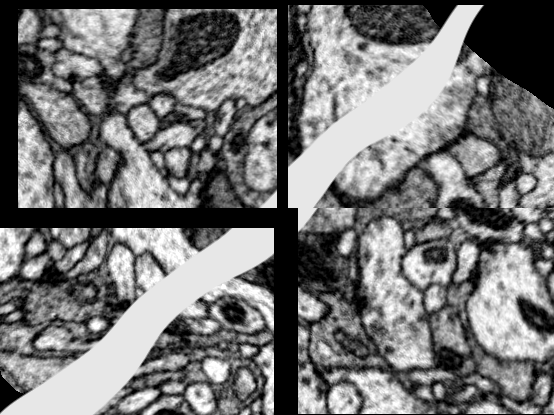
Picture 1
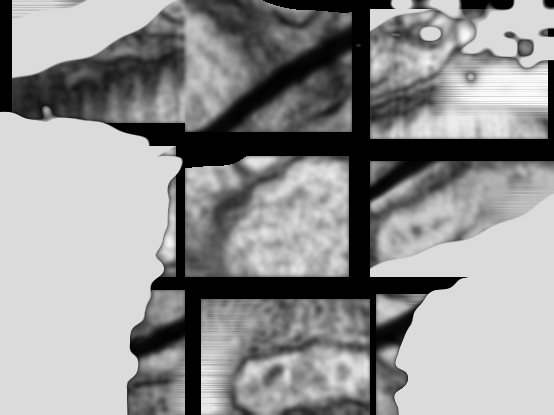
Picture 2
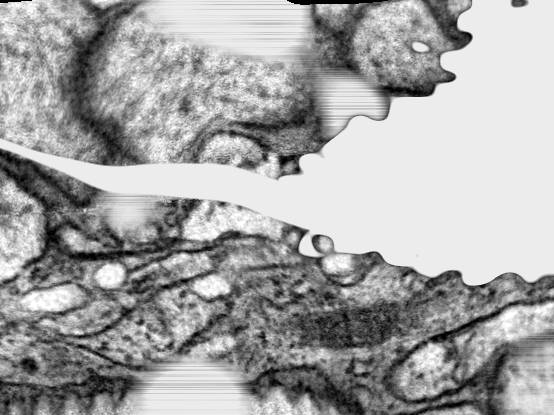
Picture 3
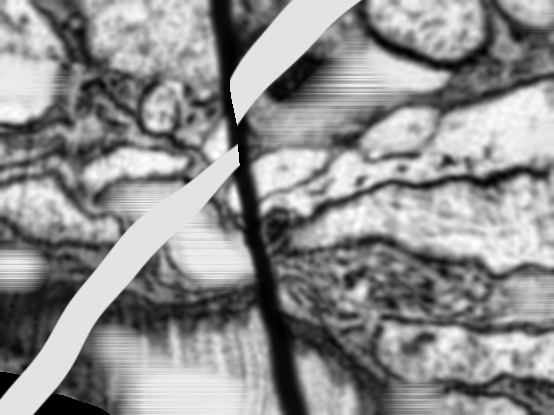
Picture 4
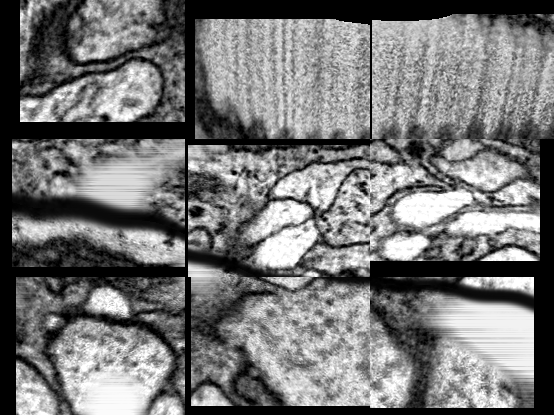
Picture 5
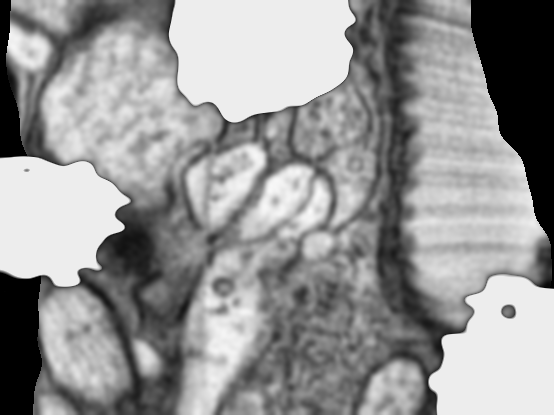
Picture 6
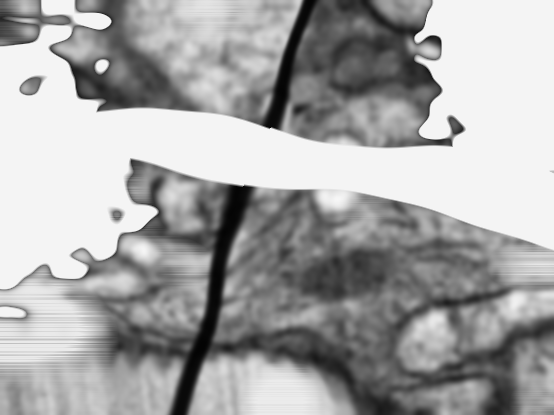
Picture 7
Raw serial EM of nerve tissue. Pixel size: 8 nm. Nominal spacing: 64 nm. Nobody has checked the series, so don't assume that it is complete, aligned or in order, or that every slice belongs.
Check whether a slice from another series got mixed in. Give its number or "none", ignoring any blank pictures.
1

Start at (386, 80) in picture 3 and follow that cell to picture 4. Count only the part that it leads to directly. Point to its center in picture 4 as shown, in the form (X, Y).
(413, 8)

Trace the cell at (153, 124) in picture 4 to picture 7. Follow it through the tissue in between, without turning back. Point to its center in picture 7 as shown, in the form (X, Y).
(175, 203)

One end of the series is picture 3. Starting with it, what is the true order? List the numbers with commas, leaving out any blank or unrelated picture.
3, 7, 5, 6, 2, 4

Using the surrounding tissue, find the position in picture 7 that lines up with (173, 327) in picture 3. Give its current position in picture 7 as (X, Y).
(197, 308)

